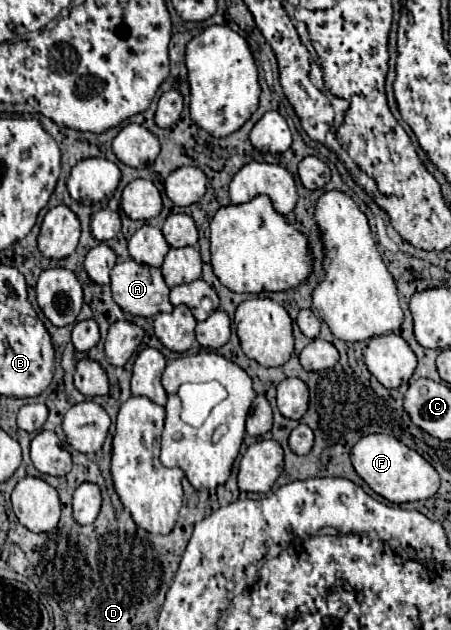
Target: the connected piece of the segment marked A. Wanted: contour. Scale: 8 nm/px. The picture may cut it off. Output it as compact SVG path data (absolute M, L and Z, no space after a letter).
M134 259L116 263L114 269L110 271L112 279L112 295L114 301L128 313L140 315L140 317L152 317L156 313L170 313L174 307L168 301L168 285L162 277L162 271L158 267L150 267L144 263L136 263Z

